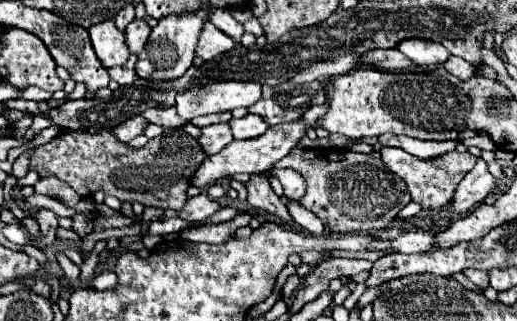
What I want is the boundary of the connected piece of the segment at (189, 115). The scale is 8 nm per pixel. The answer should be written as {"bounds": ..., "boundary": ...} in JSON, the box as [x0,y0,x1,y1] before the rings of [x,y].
{"bounds":[175,82,261,120],"boundary":[[[215,82],[203,88],[193,88],[175,98],[181,118],[193,120],[201,114],[225,112],[237,106],[253,106],[261,96],[259,82]]]}

